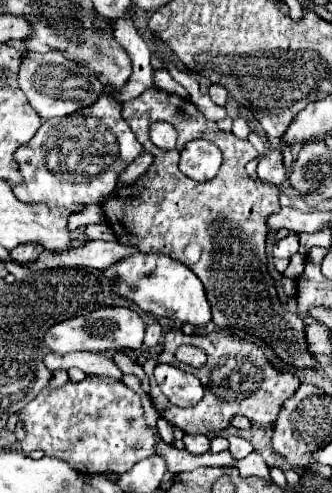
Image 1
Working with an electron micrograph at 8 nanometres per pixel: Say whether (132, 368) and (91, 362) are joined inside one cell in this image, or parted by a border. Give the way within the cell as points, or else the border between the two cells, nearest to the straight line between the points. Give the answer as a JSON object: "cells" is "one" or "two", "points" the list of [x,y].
{"cells":"two","points":[[112,354],[117,367],[119,367],[123,375]]}

